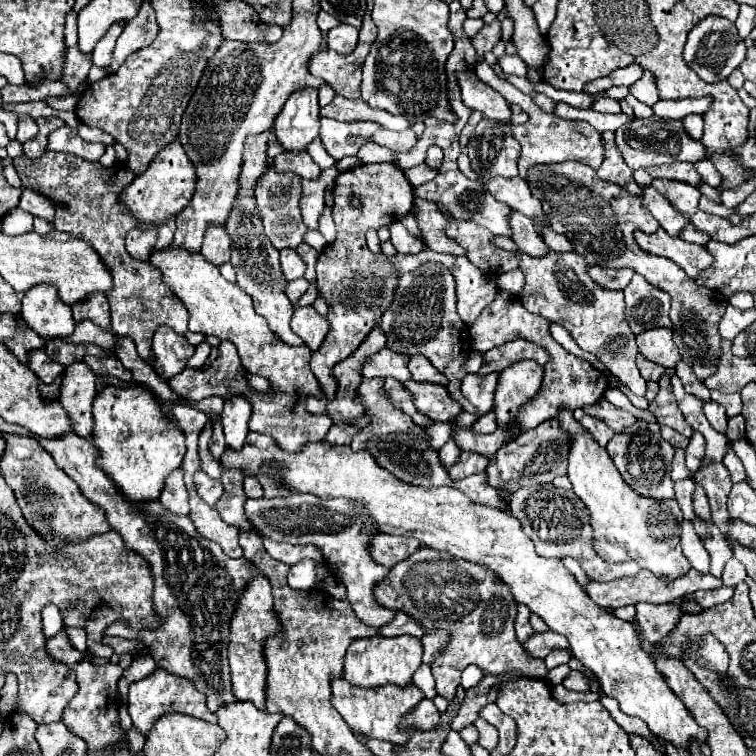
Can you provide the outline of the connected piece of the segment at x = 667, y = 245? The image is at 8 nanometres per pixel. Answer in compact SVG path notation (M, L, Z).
M662 227L652 235L644 231L634 231L634 239L646 253L660 255L678 263L678 267L684 269L684 273L692 279L714 261L702 245L692 245L680 237L672 237Z

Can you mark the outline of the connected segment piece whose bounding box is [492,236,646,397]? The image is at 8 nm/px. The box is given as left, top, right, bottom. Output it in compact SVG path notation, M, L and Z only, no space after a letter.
M494 236L494 245L506 251L518 253L520 269L524 271L526 285L518 293L518 301L534 315L542 315L548 321L554 321L570 331L574 341L588 353L596 355L606 369L618 377L634 395L644 397L646 381L642 379L636 367L638 347L634 341L634 333L630 331L624 319L624 295L622 291L608 291L598 287L588 277L588 267L584 257L578 253L558 253L548 251L546 257L530 257L522 253L511 238Z

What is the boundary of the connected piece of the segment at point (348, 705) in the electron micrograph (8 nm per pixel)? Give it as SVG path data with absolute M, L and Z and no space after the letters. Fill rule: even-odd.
M344 677L332 681L332 703L336 711L342 715L342 719L348 723L352 733L360 739L382 739L390 741L392 745L406 745L410 737L420 731L418 727L400 727L404 717L424 699L422 691L416 685L410 687L394 687L394 685L384 685L378 689L360 689L350 685Z

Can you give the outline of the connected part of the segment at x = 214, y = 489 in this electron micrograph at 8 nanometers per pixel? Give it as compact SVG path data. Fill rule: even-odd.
M198 471L198 473L194 475L194 483L196 483L196 487L198 487L200 497L202 497L208 505L214 507L216 501L220 499L220 495L222 495L222 483L216 481L216 479L212 479L212 477L208 477L204 471Z

